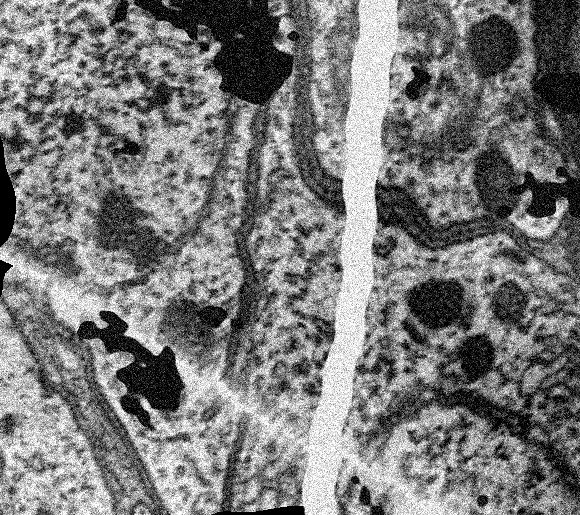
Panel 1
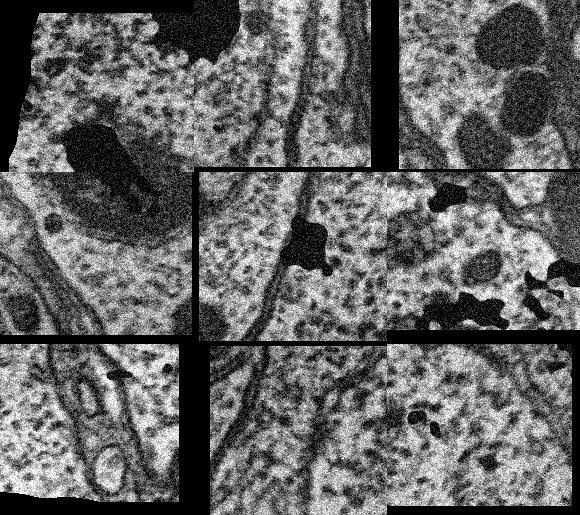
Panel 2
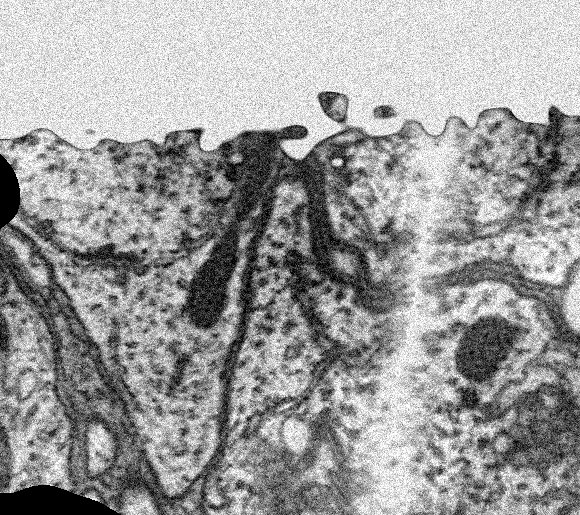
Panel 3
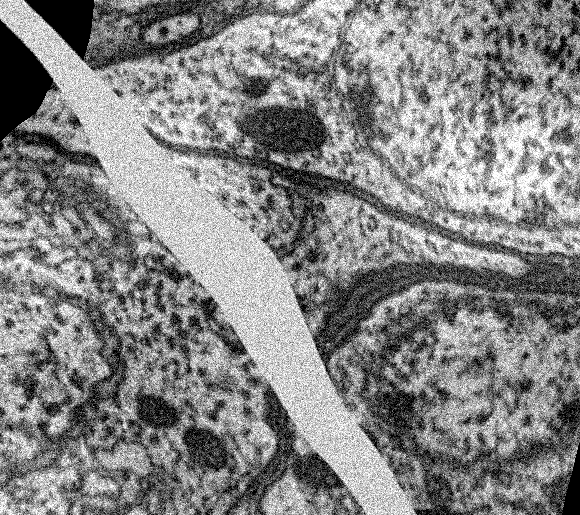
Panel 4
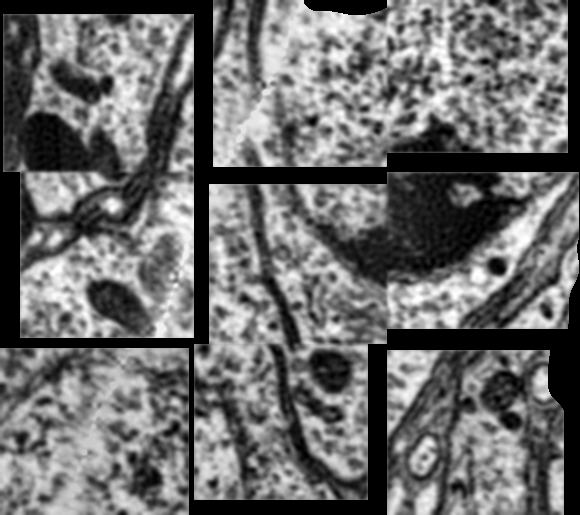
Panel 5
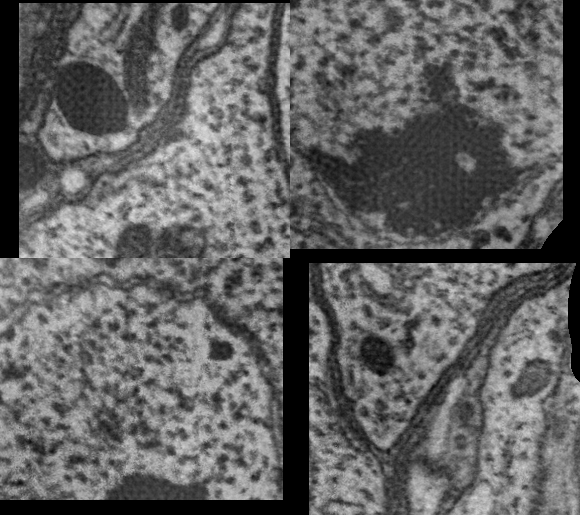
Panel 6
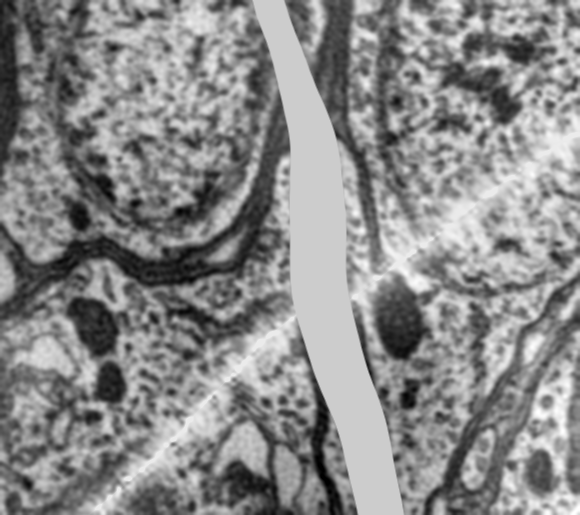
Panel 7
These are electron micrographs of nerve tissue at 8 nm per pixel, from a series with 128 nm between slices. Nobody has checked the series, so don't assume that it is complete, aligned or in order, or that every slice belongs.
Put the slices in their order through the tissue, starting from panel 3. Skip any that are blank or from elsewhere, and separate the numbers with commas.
3, 7, 4, 1, 2, 5, 6

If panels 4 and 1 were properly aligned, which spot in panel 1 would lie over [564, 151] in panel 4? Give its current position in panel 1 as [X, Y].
[140, 31]

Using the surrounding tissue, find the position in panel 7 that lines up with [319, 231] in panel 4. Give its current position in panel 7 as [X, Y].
[269, 283]

